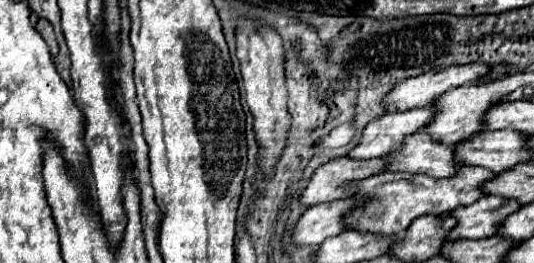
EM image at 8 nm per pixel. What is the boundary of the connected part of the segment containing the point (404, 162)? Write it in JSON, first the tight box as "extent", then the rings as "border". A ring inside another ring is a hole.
{"extent":[387,133,461,179],"border":[[[415,133],[407,137],[401,151],[391,153],[387,159],[391,165],[389,171],[407,171],[407,173],[425,173],[437,179],[455,177],[461,163],[453,157],[455,147],[437,143],[427,133]]]}

